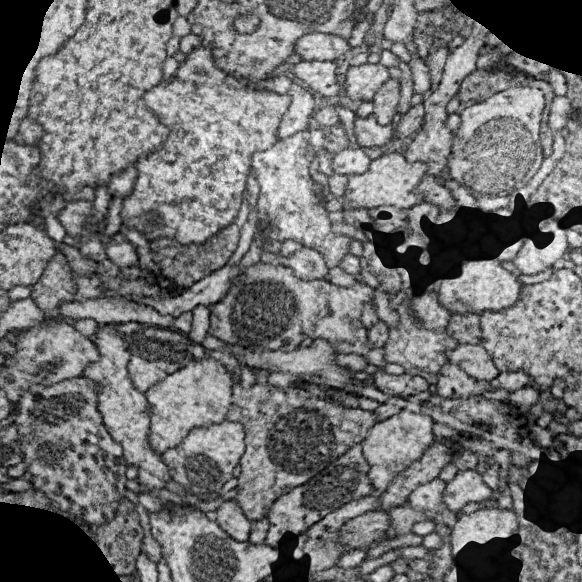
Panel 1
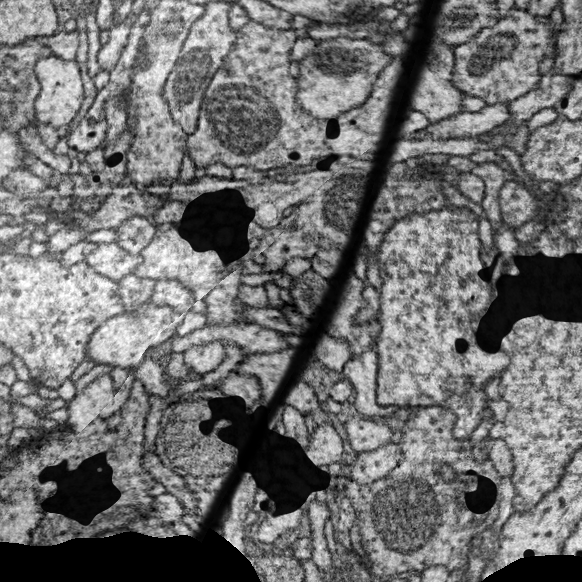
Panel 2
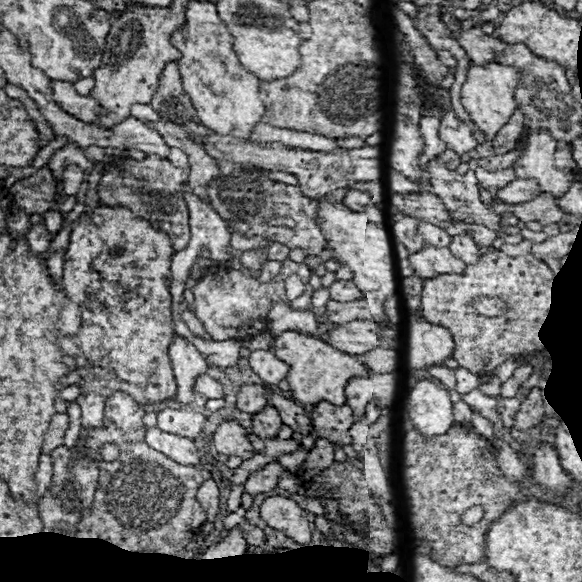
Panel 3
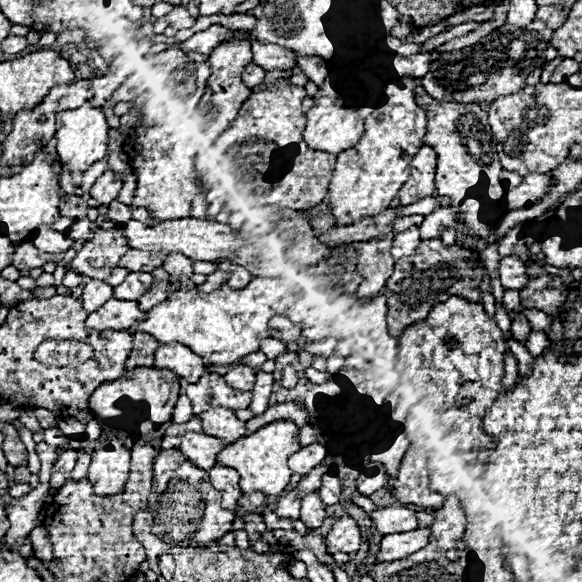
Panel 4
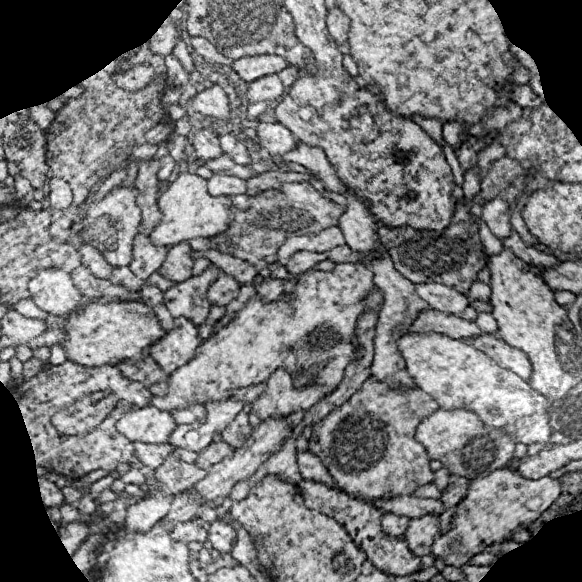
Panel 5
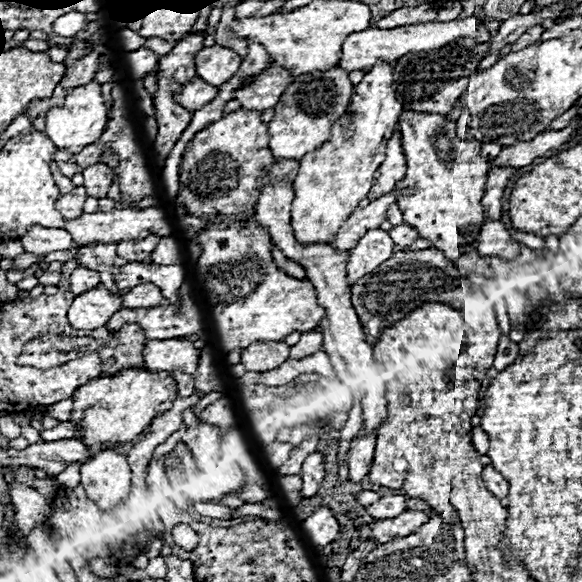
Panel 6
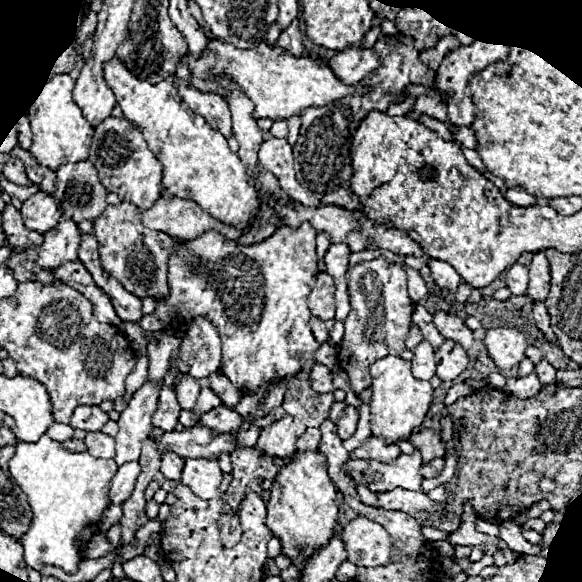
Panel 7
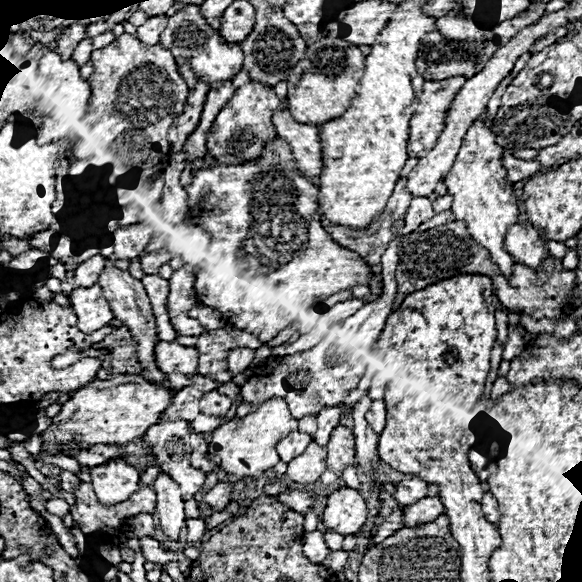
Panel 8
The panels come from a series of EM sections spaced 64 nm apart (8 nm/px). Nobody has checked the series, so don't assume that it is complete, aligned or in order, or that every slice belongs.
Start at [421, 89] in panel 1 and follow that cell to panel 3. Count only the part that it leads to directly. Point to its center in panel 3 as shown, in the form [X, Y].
[260, 483]

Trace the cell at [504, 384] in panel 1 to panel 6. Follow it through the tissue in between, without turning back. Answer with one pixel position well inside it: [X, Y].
[82, 280]

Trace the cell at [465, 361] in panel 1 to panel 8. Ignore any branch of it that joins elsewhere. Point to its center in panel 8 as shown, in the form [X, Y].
[93, 312]

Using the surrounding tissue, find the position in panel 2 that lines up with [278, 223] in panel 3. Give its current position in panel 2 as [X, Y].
[316, 232]

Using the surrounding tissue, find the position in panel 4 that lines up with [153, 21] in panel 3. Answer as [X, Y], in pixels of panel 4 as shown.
[444, 110]

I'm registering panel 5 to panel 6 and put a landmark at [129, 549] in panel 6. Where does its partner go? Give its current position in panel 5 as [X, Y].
[12, 219]

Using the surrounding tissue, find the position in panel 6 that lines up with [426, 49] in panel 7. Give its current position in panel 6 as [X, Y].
[568, 284]

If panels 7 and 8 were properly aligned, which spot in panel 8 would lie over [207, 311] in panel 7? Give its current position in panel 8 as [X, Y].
[231, 228]

